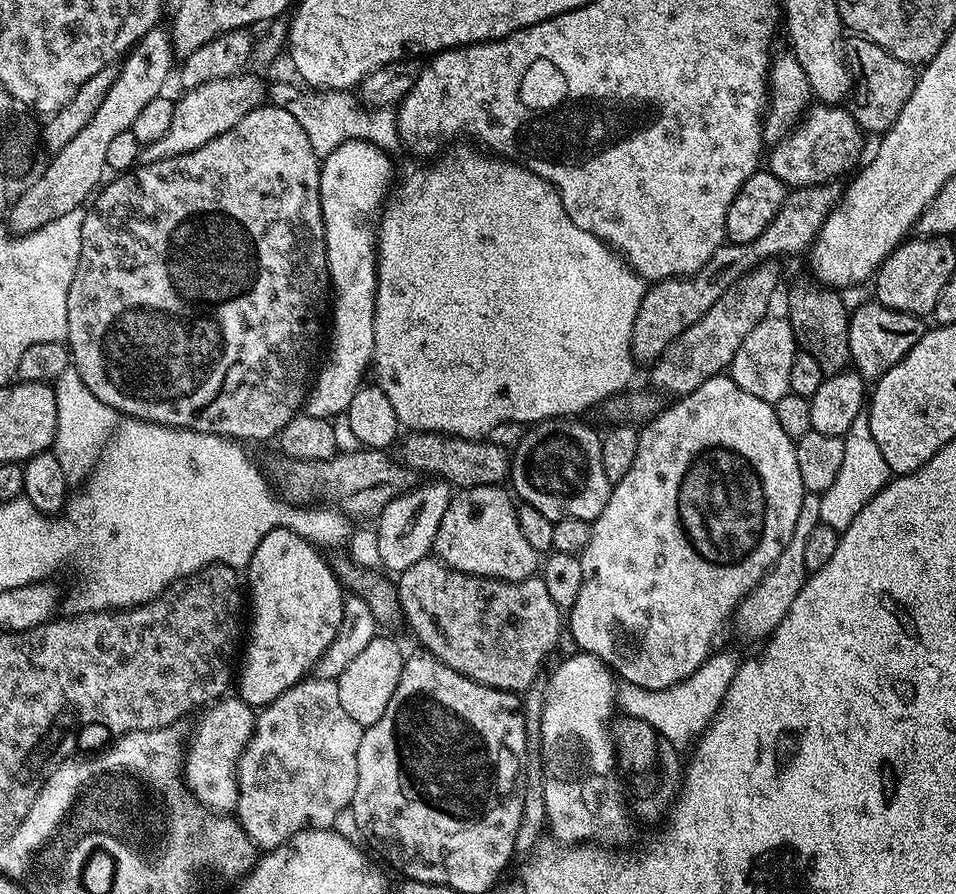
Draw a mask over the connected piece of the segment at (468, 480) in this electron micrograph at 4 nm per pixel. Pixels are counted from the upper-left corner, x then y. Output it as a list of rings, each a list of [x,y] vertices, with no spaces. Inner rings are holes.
[[[409,431],[407,435],[399,441],[398,456],[404,467],[413,473],[429,472],[427,474],[429,477],[447,481],[457,489],[491,484],[500,486],[509,479],[512,471],[509,449],[504,449],[500,444],[491,444],[491,439],[467,440],[461,436],[449,436],[442,432]]]

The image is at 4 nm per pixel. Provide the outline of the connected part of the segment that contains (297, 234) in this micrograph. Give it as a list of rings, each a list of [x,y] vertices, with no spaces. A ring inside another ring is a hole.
[[[261,106],[250,110],[250,114],[246,114],[246,118],[242,118],[242,122],[238,122],[238,126],[230,126],[230,130],[226,130],[226,134],[218,134],[218,138],[206,142],[206,146],[198,146],[198,150],[190,150],[186,154],[162,158],[158,162],[140,164],[127,172],[119,173],[115,178],[112,178],[116,180],[110,181],[111,179],[109,179],[95,193],[94,199],[91,201],[91,204],[93,203],[92,209],[89,207],[85,211],[84,221],[82,222],[82,254],[78,266],[74,270],[74,282],[70,282],[70,294],[66,294],[66,318],[68,319],[66,343],[71,363],[74,365],[77,374],[82,378],[82,382],[86,382],[90,392],[100,402],[106,402],[118,414],[137,420],[149,420],[151,424],[166,424],[169,428],[191,428],[194,432],[209,432],[215,436],[229,437],[237,442],[249,442],[248,440],[268,440],[271,436],[272,439],[279,437],[282,426],[286,426],[286,422],[290,422],[290,418],[294,418],[305,403],[310,387],[308,360],[312,360],[318,355],[316,347],[312,345],[312,338],[310,338],[312,330],[310,328],[296,328],[294,324],[298,324],[298,320],[286,320],[286,322],[284,320],[264,320],[262,318],[262,294],[270,292],[270,296],[274,296],[274,292],[282,292],[286,288],[286,280],[290,280],[290,270],[296,270],[296,268],[298,268],[296,272],[300,276],[300,284],[304,282],[304,284],[322,286],[322,272],[328,272],[326,242],[324,241],[324,219],[322,218],[322,206],[320,205],[320,166],[322,160],[321,157],[317,156],[314,146],[310,146],[310,138],[306,138],[306,130],[302,130],[302,126],[298,124],[298,118],[294,118],[294,114],[290,114],[287,106],[280,106],[280,108],[268,107]]]

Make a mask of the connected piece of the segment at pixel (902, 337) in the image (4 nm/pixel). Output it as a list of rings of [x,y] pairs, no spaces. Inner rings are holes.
[[[882,303],[860,304],[851,309],[848,318],[848,329],[850,330],[850,354],[851,365],[859,372],[865,382],[881,380],[924,336],[926,324],[923,319],[909,312],[899,312],[893,308],[887,308]]]

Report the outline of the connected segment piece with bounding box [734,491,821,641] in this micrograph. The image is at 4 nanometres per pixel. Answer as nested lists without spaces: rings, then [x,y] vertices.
[[[805,491],[802,498],[802,511],[798,513],[798,526],[794,526],[794,534],[790,538],[786,550],[782,550],[782,554],[774,562],[774,566],[757,582],[752,593],[736,607],[734,628],[736,624],[737,630],[746,639],[763,641],[772,635],[772,631],[782,622],[782,618],[786,618],[786,614],[790,610],[790,602],[794,602],[794,598],[798,598],[798,590],[802,590],[805,579],[809,575],[806,566],[806,541],[810,538],[814,526],[819,524],[821,524],[820,496],[817,493]]]

